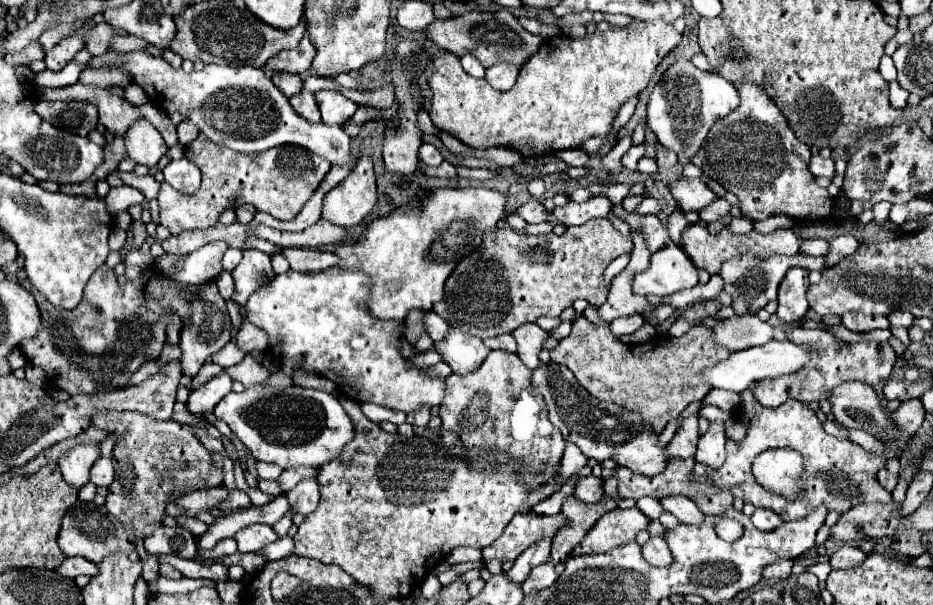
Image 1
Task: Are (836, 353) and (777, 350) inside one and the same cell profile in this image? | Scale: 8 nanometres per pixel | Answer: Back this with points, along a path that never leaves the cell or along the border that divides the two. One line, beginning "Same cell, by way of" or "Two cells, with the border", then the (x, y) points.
Two cells, with the border (776, 378), (804, 369), (815, 352), (810, 345), (796, 344), (788, 340)

